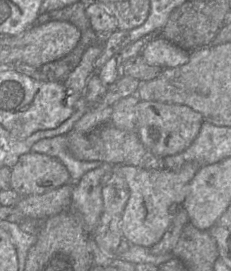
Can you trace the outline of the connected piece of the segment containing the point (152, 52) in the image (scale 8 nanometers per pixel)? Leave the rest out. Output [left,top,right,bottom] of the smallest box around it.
[140,35,190,68]

